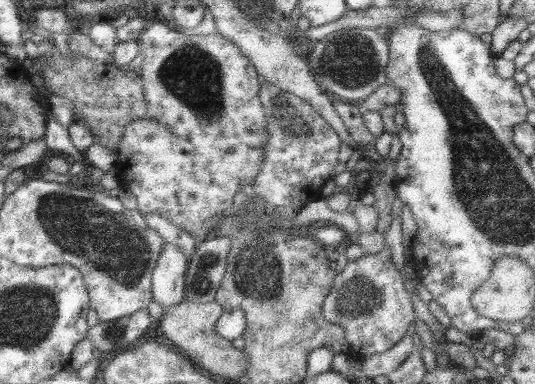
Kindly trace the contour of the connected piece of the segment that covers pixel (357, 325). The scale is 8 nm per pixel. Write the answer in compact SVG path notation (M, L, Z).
M387 246L378 253L362 255L348 261L342 272L333 277L328 294L322 301L320 316L343 330L348 354L358 360L381 353L394 346L414 323L412 300L404 290L404 282L392 265Z

